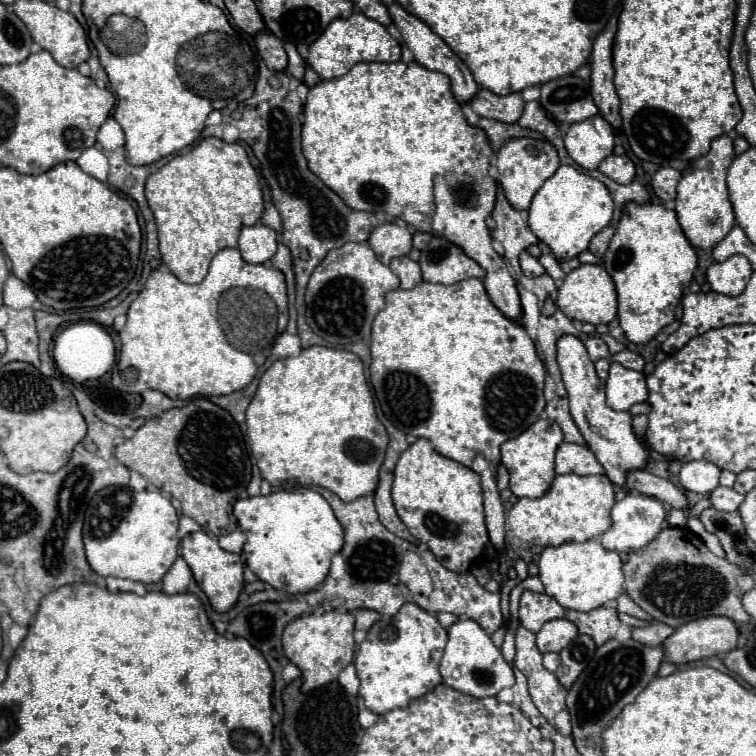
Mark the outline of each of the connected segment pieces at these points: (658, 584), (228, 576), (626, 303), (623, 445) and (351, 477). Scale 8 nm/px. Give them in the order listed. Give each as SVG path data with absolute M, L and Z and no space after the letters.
M666 528L660 536L656 536L642 552L630 552L628 562L624 564L624 576L626 576L626 594L642 608L646 610L654 620L668 624L672 628L678 628L690 620L706 618L706 616L728 616L736 624L746 624L750 620L748 612L742 606L742 596L754 588L754 580L750 574L744 574L738 566L732 566L726 558L720 558L712 554L706 544L692 534L688 528Z
M200 530L200 532L188 534L188 536L182 538L182 558L190 566L190 570L194 574L194 580L198 582L202 592L208 596L212 608L216 612L228 612L236 604L238 594L240 594L242 586L244 586L244 578L242 578L244 564L242 564L240 554L232 554L232 552L222 550L218 546L216 536Z
M628 202L624 208L624 214L620 218L620 224L616 228L616 234L610 242L608 252L604 254L604 268L612 276L618 292L618 322L624 330L626 338L632 344L646 344L650 342L664 326L674 322L674 310L693 281L696 270L696 252L690 246L688 238L684 236L678 218L672 210L666 210L662 204L634 204Z
M570 334L560 336L556 342L556 354L558 354L558 364L560 364L564 386L568 390L570 412L574 416L574 422L578 424L594 456L598 456L598 462L606 468L606 476L614 484L622 486L622 468L644 468L648 460L648 446L636 438L632 430L630 412L618 412L606 406L604 384L598 380L594 362L588 358L588 352L582 340Z
M310 346L306 350L302 350L298 356L294 358L282 358L282 360L276 360L260 378L260 384L258 384L258 390L250 402L245 414L244 421L244 437L247 448L251 455L256 459L256 464L260 472L262 472L262 478L268 480L270 484L276 485L277 483L286 482L286 480L294 480L295 486L302 487L324 487L328 490L332 490L334 494L338 494L344 502L350 502L350 500L356 500L358 496L366 496L370 492L374 492L376 484L378 484L378 468L384 460L384 452L386 452L386 446L388 446L388 436L386 436L386 430L384 426L380 424L380 420L376 418L376 410L374 410L374 402L372 402L372 396L370 396L370 388L366 384L366 376L364 376L364 366L360 362L360 358L348 350L334 350L326 346Z

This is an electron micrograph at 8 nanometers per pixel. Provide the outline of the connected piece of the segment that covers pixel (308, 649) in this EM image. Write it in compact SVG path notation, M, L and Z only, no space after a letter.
M330 610L328 614L308 614L302 618L296 618L284 628L282 646L284 654L290 662L294 662L302 670L302 692L310 692L322 684L334 682L354 656L356 644L352 638L354 632L354 616L348 614L336 614L336 610Z

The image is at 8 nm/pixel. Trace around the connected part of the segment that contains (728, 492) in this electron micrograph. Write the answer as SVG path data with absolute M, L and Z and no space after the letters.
M718 486L714 492L710 492L712 508L722 510L722 512L736 512L738 506L742 504L742 500L744 500L744 496L738 494L734 488Z

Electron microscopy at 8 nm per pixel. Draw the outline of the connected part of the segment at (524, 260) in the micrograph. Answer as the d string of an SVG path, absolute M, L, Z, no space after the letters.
M522 252L520 254L520 266L522 266L524 276L528 276L528 278L534 278L534 276L544 274L544 268L540 266L540 262L534 256L530 256L528 252Z

